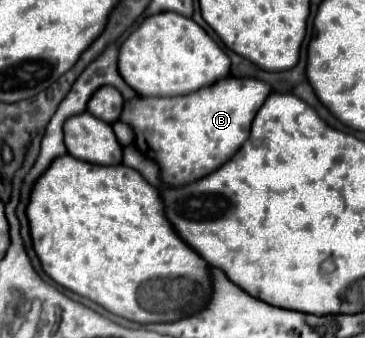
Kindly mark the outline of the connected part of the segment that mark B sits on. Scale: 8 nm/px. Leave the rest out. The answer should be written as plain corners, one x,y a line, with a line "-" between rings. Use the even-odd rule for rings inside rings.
226,76
220,82
214,82
212,86
200,88
194,94
184,94
180,98
134,96
132,100
124,102
120,120
132,126
136,148
160,166
162,180
168,186
180,186
182,182
188,184
216,170
218,166
222,166
222,162
226,162
226,158
230,158
242,146
242,142
248,138
248,130
252,126
252,118
256,116
256,110
260,110
260,106
264,104
270,92
272,86
266,84
264,80

